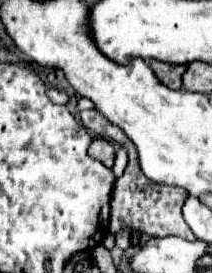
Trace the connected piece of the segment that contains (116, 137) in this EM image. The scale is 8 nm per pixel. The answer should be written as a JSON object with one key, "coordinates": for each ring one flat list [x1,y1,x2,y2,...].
{"coordinates":[[82,111,82,123,86,125,86,129,90,129,92,133,112,139,118,145,128,149,128,165,124,169,124,175,116,181,114,187,114,195,112,195,112,211,110,211,110,233,120,233,122,229,132,229,132,231,140,231,140,233,148,233,150,237,182,237,188,241,194,241,194,233,190,231,190,227,186,225,184,217,182,217,182,205,188,197,188,193,182,187,168,187,168,185,158,185,152,183,140,169,138,163,138,155,136,155,136,147,134,143,124,137,124,133,120,129,114,127,114,123,108,123,108,119,104,119,98,111]]}

